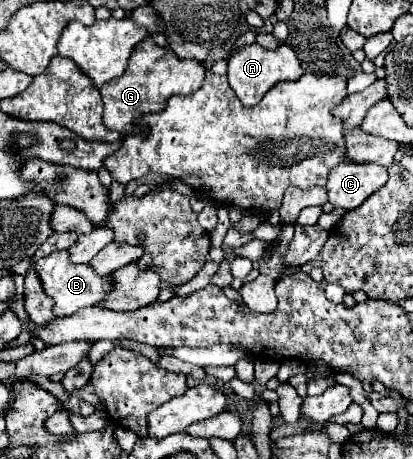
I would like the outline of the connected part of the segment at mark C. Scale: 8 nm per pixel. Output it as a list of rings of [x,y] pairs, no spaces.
[[[338,163],[328,177],[328,201],[334,207],[356,209],[388,181],[386,167],[376,163]]]

